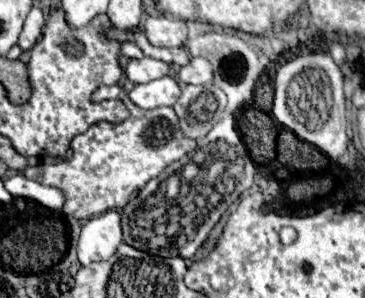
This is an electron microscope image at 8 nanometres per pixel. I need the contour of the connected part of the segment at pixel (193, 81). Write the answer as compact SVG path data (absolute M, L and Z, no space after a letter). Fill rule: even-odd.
M187 42L185 46L155 46L155 48L185 48L185 52L189 54L187 66L175 66L175 64L170 64L171 70L169 76L175 78L175 81L181 88L181 92L183 92L183 86L185 86L185 84L205 86L205 84L211 84L211 82L213 82L211 62L209 62L205 56L191 56L191 52L189 52L189 48L187 48Z

